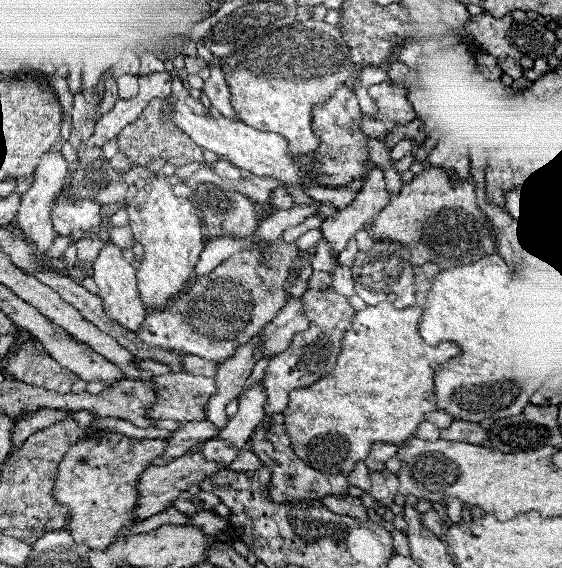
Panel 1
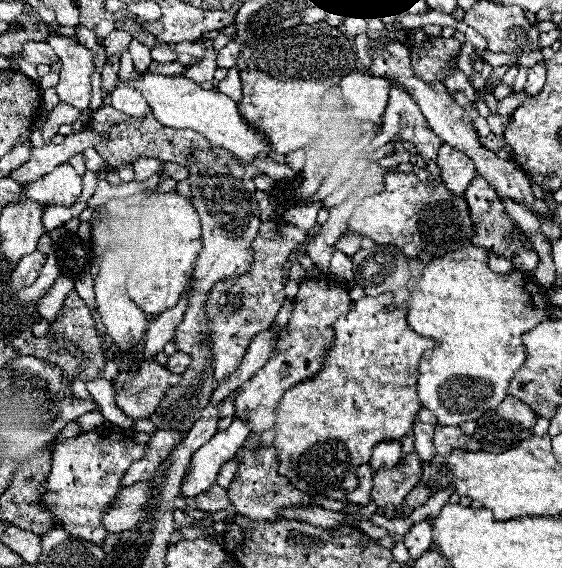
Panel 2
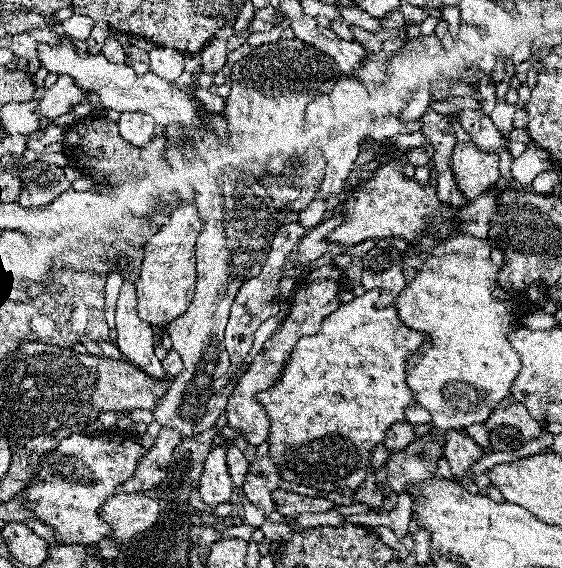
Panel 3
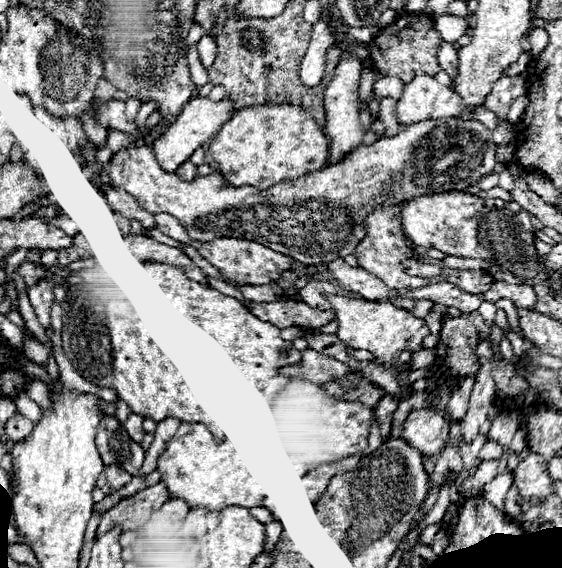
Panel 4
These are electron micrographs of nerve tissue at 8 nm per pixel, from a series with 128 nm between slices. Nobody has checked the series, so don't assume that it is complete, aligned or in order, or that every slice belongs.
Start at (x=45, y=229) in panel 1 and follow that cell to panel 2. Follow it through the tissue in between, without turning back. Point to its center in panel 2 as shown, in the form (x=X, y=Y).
(x=21, y=225)

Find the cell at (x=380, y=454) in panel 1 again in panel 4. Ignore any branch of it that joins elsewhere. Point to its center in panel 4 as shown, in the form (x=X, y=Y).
(x=134, y=426)

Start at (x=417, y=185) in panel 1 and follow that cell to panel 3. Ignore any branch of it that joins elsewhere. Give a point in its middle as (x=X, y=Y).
(x=386, y=206)

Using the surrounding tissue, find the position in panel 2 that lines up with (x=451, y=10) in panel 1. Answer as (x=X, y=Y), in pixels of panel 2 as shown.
(x=457, y=11)

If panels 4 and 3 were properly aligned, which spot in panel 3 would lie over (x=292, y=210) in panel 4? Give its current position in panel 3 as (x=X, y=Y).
(x=219, y=265)

